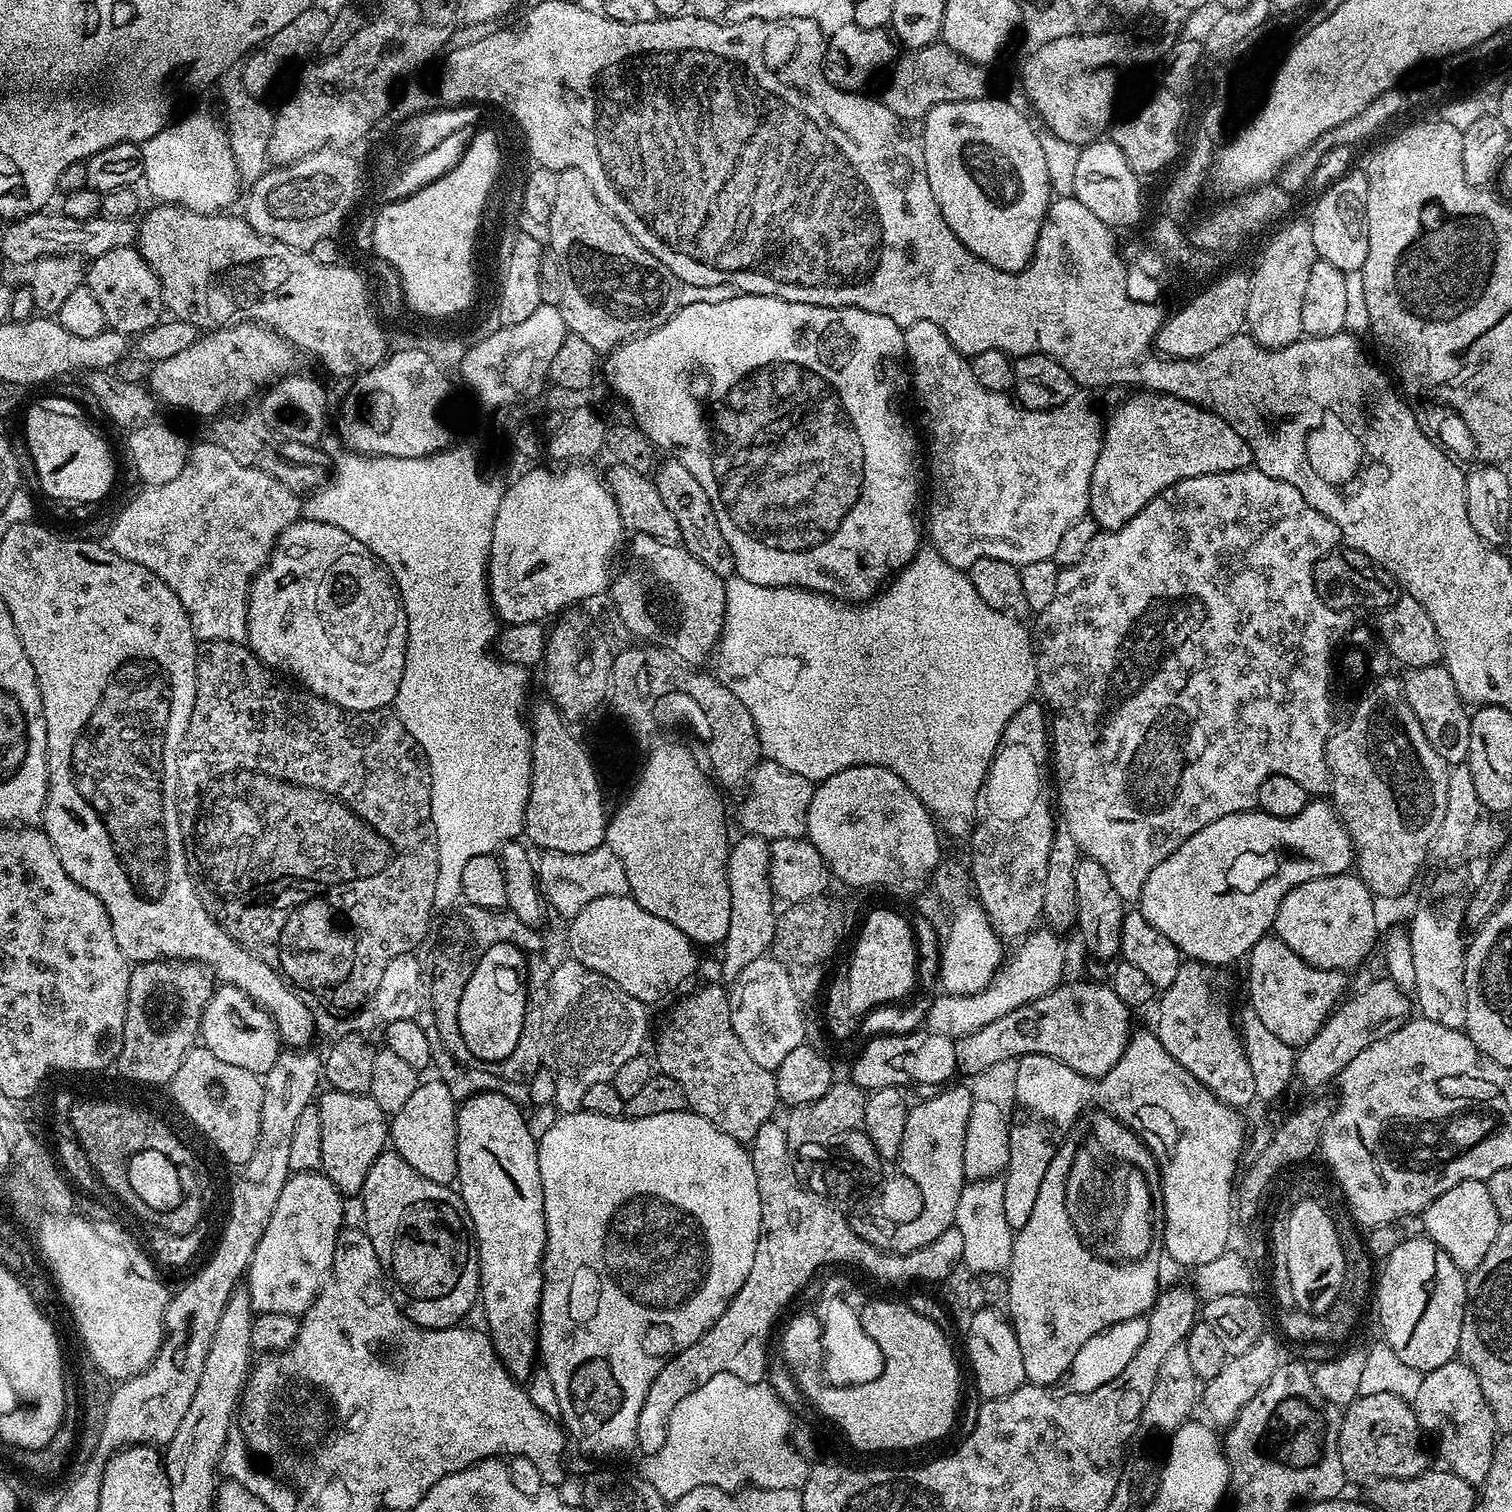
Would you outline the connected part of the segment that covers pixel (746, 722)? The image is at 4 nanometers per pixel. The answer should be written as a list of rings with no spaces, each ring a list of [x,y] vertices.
[[[707,671],[684,672],[684,688],[688,694],[698,702],[706,712],[706,717],[712,731],[712,736],[707,741],[706,757],[713,761],[717,770],[717,778],[733,790],[739,789],[752,775],[752,769],[762,759],[760,739],[756,733],[756,723],[746,710],[740,699],[725,686],[724,681],[715,675],[707,676]]]

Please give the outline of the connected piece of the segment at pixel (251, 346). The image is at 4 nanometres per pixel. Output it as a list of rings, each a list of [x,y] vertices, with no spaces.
[[[233,322],[205,331],[186,350],[178,350],[174,358],[155,361],[146,384],[161,405],[185,408],[196,416],[212,416],[227,404],[246,399],[256,384],[267,385],[284,370],[279,368],[287,366],[288,351],[290,345],[279,332],[255,322]]]

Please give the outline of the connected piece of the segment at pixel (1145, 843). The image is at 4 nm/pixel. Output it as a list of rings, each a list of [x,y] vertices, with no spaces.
[[[1253,466],[1244,468],[1241,472],[1202,474],[1170,485],[1166,490],[1162,490],[1162,494],[1154,497],[1141,512],[1134,514],[1134,518],[1130,518],[1130,522],[1126,522],[1120,528],[1097,531],[1094,542],[1090,542],[1086,554],[1082,554],[1082,562],[1078,562],[1073,568],[1061,568],[1058,574],[1058,591],[1054,593],[1050,606],[1046,606],[1046,610],[1038,613],[1037,620],[1040,621],[1037,622],[1036,628],[1034,627],[1034,640],[1038,645],[1036,657],[1038,688],[1042,696],[1044,692],[1045,698],[1048,699],[1046,708],[1050,713],[1050,752],[1055,760],[1054,788],[1058,793],[1059,811],[1060,808],[1064,811],[1063,827],[1068,828],[1070,834],[1074,834],[1074,842],[1078,842],[1081,853],[1085,857],[1093,859],[1094,862],[1098,862],[1098,865],[1106,870],[1110,876],[1111,885],[1118,890],[1123,901],[1139,901],[1142,886],[1146,882],[1146,878],[1150,878],[1150,870],[1154,870],[1154,866],[1158,866],[1158,862],[1170,858],[1170,854],[1174,854],[1174,850],[1178,850],[1178,846],[1182,846],[1182,842],[1186,842],[1191,836],[1198,834],[1198,830],[1202,830],[1202,826],[1210,826],[1210,822],[1214,822],[1226,814],[1238,814],[1255,809],[1258,790],[1262,786],[1262,782],[1266,782],[1266,778],[1271,776],[1294,778],[1294,782],[1298,782],[1298,786],[1302,786],[1302,790],[1306,790],[1309,797],[1324,798],[1324,788],[1328,788],[1328,772],[1324,772],[1324,732],[1328,732],[1328,715],[1334,711],[1332,664],[1334,668],[1334,657],[1337,655],[1336,647],[1339,646],[1340,639],[1352,628],[1353,613],[1348,610],[1337,610],[1326,602],[1322,602],[1322,598],[1316,593],[1314,586],[1314,566],[1324,555],[1337,547],[1341,540],[1340,528],[1334,526],[1334,522],[1330,522],[1330,518],[1326,518],[1326,514],[1318,514],[1318,510],[1314,510],[1314,506],[1310,506],[1310,502],[1306,502],[1306,498],[1302,498],[1299,490],[1278,478],[1270,478],[1266,474],[1262,474]]]

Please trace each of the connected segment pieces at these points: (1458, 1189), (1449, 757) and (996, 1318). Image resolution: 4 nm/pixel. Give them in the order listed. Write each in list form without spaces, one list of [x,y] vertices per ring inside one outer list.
[[[1467,1180],[1458,1182],[1458,1186],[1450,1186],[1446,1194],[1434,1198],[1434,1202],[1430,1202],[1430,1206],[1424,1209],[1422,1219],[1423,1231],[1428,1239],[1450,1254],[1454,1266],[1458,1266],[1465,1274],[1473,1272],[1482,1258],[1486,1258],[1502,1223],[1495,1210],[1495,1203],[1491,1200],[1490,1190],[1482,1180]]]
[[[1443,663],[1431,664],[1421,668],[1404,668],[1402,674],[1404,676],[1399,677],[1399,682],[1404,687],[1404,697],[1406,702],[1410,702],[1410,710],[1414,710],[1414,718],[1418,718],[1426,734],[1426,742],[1434,746],[1438,758],[1442,758],[1449,766],[1465,763],[1472,737],[1472,717],[1466,702],[1458,694],[1454,678],[1448,673],[1447,668]]]
[[[985,1306],[980,1307],[971,1320],[968,1328],[968,1364],[972,1367],[972,1380],[981,1392],[984,1400],[1002,1398],[1014,1394],[1027,1381],[1026,1365],[1022,1362],[1022,1350],[1018,1346],[1016,1331],[1013,1330],[1008,1316],[996,1313]]]

